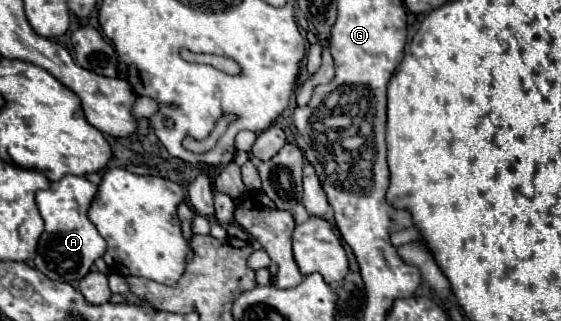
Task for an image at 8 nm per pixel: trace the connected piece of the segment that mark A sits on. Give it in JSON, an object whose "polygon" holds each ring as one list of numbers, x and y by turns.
{"polygon":[[66,175,62,181,52,183,48,189,36,193,36,207,44,219,44,233,38,241,40,257,34,257,34,267,48,279,70,283,78,287,82,277,90,273,90,267,106,251,106,241,98,235,98,229,88,219,90,199,94,199,98,187,84,177]]}

